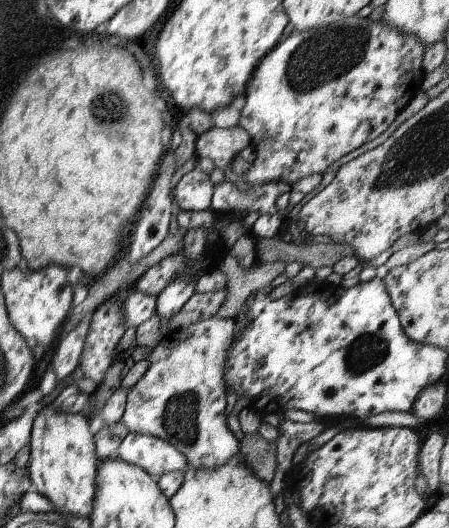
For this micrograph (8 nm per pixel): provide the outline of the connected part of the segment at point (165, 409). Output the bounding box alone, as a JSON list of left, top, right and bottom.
[123,318,240,470]

